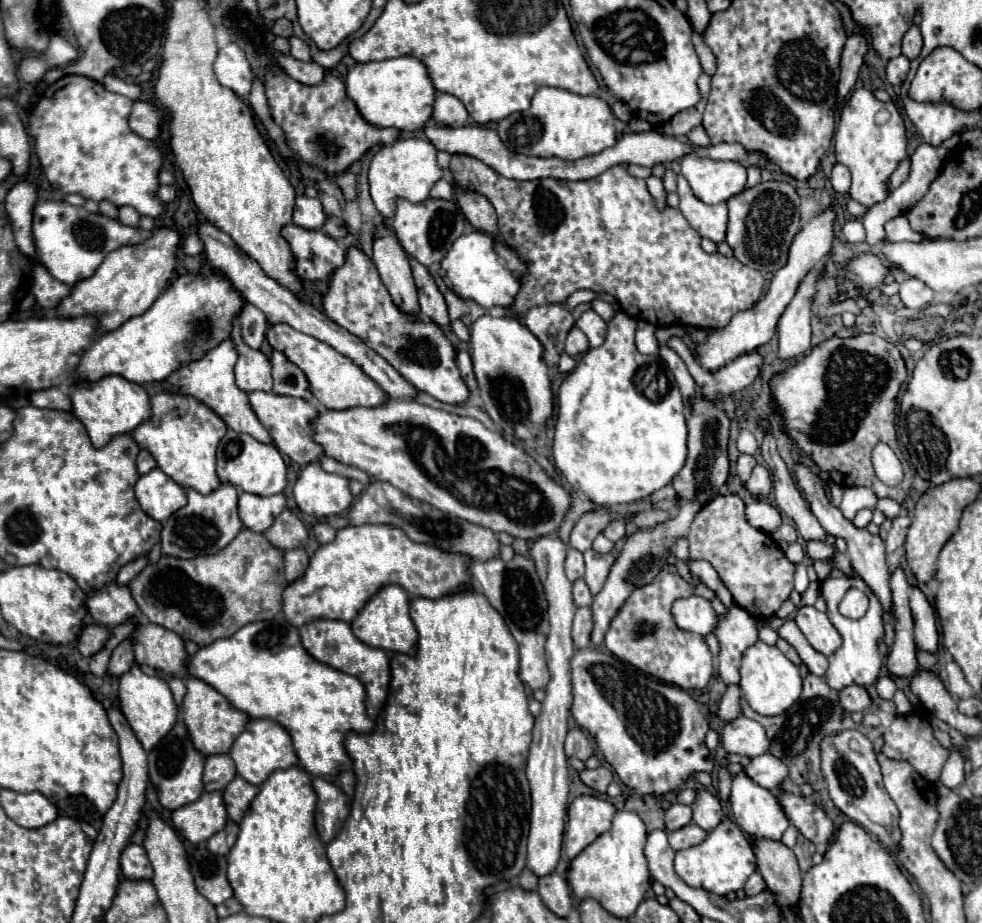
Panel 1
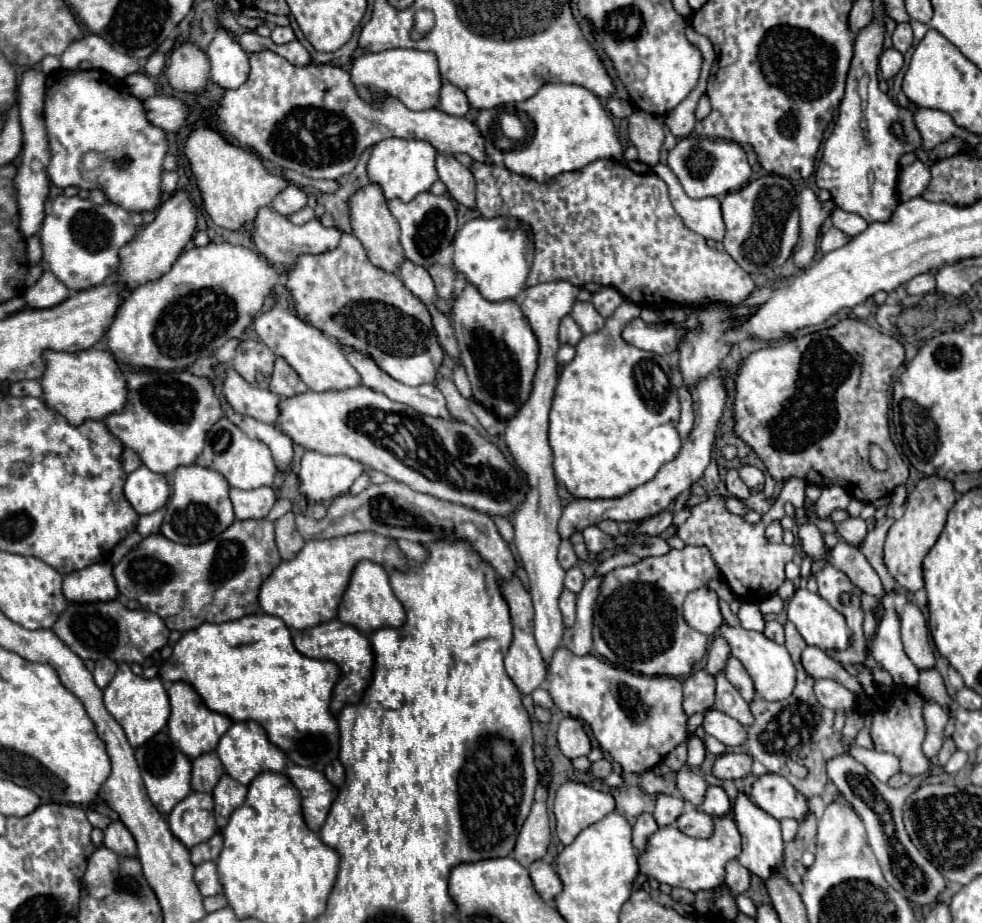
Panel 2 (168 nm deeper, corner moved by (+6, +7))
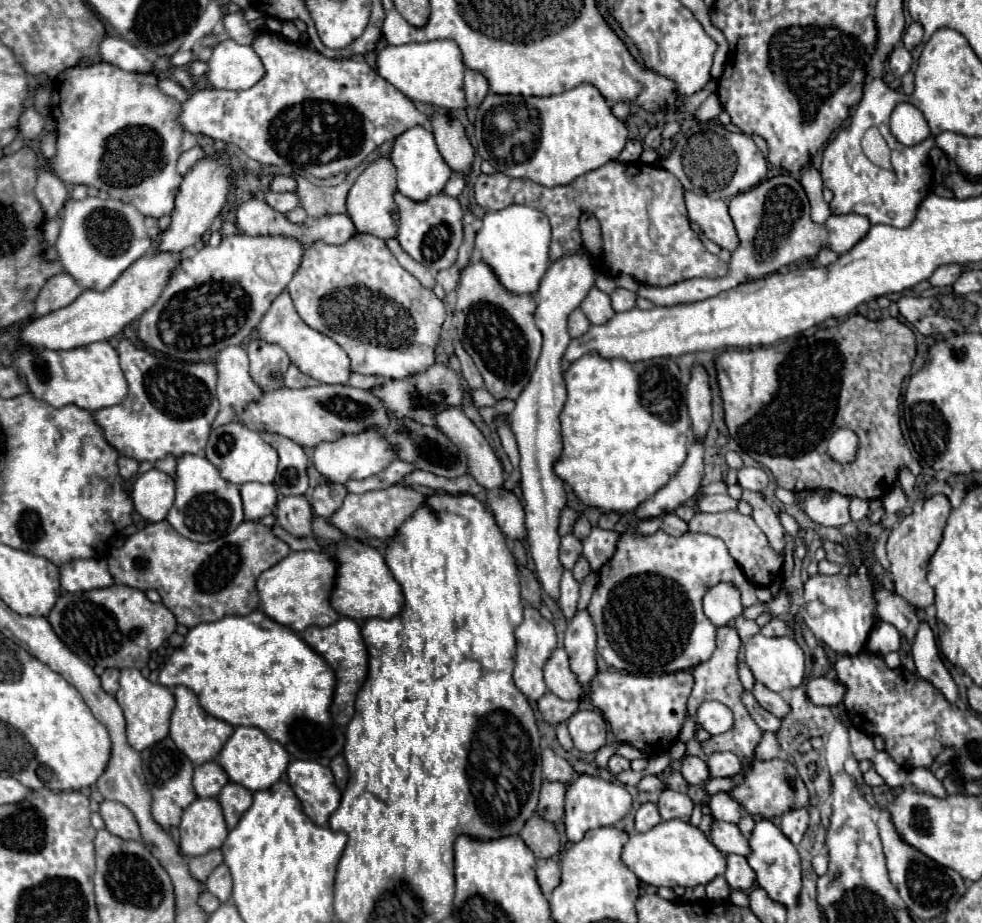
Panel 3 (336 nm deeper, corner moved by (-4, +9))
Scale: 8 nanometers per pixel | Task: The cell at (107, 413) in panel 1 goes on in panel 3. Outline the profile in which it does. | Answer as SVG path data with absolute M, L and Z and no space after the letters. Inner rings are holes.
M107 341L91 343L87 347L77 347L71 351L45 349L37 355L33 355L29 347L21 347L13 353L13 359L29 391L55 409L65 405L77 405L87 411L97 411L123 403L129 393L127 379L123 377L123 371L119 367L119 353Z

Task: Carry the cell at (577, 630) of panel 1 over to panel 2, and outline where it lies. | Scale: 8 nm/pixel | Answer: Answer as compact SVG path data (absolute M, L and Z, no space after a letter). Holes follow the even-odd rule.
M561 591L561 597L559 597L559 609L561 609L561 615L563 615L563 623L565 627L571 627L575 623L575 599L577 595L571 593L571 591Z

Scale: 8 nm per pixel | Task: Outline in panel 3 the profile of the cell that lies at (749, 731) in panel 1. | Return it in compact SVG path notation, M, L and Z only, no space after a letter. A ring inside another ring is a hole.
M705 701L699 707L695 721L699 727L707 729L711 735L721 735L733 727L733 713L727 705L719 701Z

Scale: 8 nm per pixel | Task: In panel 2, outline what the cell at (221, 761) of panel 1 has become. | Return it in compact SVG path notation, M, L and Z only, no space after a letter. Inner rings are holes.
M205 753L197 759L193 759L191 765L193 765L193 771L191 771L193 791L211 793L219 781L219 777L223 775L223 765L221 765L219 757L215 753Z

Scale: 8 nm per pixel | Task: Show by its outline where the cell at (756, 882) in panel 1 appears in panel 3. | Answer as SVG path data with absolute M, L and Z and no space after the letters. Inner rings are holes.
M729 855L725 879L731 885L731 889L745 891L755 883L755 871L749 867L749 863L743 855Z

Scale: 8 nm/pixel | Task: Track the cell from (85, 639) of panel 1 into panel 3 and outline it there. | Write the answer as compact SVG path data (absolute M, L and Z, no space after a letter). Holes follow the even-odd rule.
M111 585L105 589L93 589L83 593L63 591L55 609L47 619L53 625L59 639L91 667L101 665L101 667L117 667L117 669L125 669L125 667L141 669L141 659L147 659L151 651L159 649L175 633L177 627L173 613L163 603L151 603L143 591L125 585Z

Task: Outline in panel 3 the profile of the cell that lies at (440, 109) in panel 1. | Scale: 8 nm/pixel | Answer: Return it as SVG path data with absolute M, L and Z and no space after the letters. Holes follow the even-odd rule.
M471 69L465 71L465 99L467 99L467 107L479 107L485 99L485 95L489 93L489 85L485 81L485 77L481 73L475 73Z

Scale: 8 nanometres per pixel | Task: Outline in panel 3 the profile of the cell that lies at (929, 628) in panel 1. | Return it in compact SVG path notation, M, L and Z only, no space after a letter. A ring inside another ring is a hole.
M921 621L911 649L913 649L913 659L915 659L917 673L923 679L931 681L947 697L947 701L955 703L957 701L957 685L953 683L947 667L943 665L943 661L939 657L935 637L933 637L933 631L927 625L927 621Z

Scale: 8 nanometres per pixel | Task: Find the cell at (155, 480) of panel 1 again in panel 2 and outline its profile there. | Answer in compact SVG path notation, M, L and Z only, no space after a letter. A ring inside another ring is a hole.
M141 465L127 475L125 497L139 515L153 513L161 509L169 499L169 483L165 475L153 473L145 465Z

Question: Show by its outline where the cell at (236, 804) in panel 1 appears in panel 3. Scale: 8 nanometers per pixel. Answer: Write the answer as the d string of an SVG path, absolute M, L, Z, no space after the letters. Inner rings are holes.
M227 783L221 793L219 793L219 803L223 807L225 813L225 821L229 825L229 829L233 829L239 821L239 817L251 807L253 801L253 793L249 789L245 789L243 785L237 783Z

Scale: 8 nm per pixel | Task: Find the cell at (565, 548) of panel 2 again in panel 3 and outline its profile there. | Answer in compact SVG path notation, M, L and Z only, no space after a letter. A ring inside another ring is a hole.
M575 535L563 537L561 539L561 555L559 555L563 567L571 571L573 565L577 563L577 559L581 557L581 551L583 551L583 545L581 545L581 541Z

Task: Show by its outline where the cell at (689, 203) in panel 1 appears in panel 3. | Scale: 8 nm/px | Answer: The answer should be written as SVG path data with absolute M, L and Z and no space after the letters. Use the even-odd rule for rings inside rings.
M685 191L685 205L687 215L693 225L699 227L699 231L717 243L723 249L735 251L739 239L735 233L735 225L729 217L727 203L721 199L709 199L691 191Z

